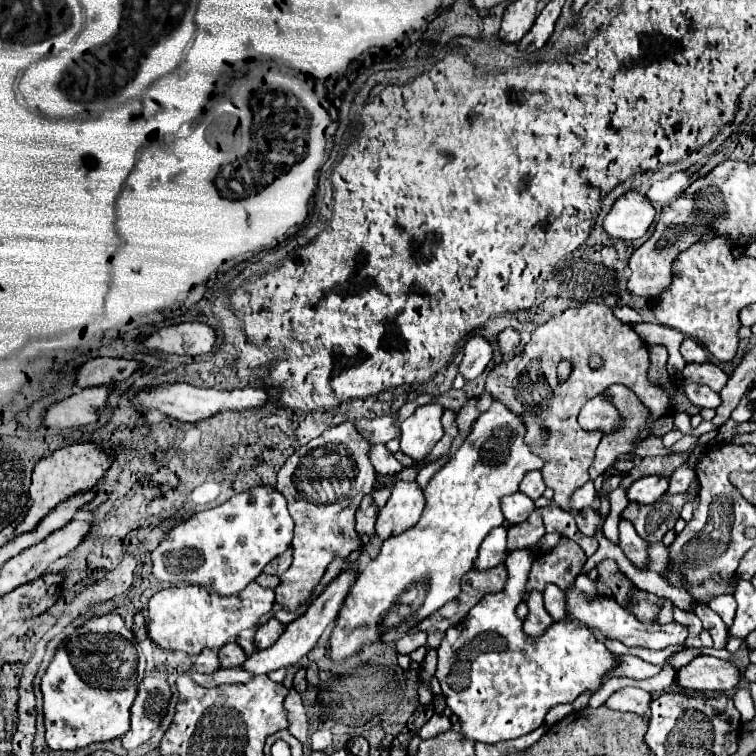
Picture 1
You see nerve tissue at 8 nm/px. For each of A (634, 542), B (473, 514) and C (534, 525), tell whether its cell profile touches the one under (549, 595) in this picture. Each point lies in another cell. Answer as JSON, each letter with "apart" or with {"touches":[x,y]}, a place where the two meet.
{"A":"apart","B":"apart","C":"apart"}

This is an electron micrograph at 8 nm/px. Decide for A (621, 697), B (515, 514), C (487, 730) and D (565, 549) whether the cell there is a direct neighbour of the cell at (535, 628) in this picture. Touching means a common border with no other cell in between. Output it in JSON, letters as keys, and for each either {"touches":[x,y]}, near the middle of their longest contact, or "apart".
{"A":"apart","B":"apart","C":{"touches":[531,635]},"D":{"touches":[531,593]}}

